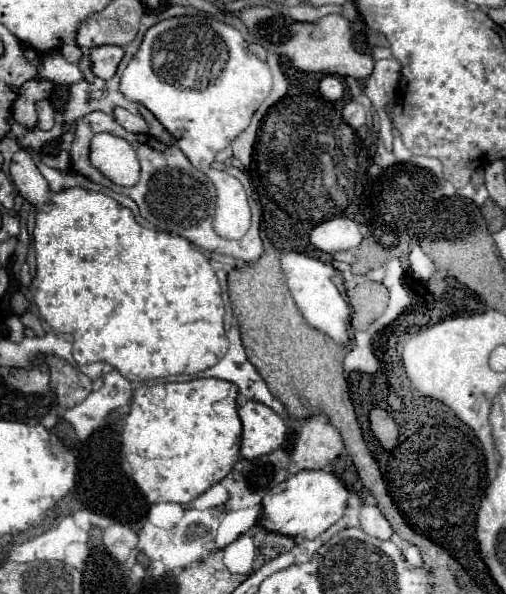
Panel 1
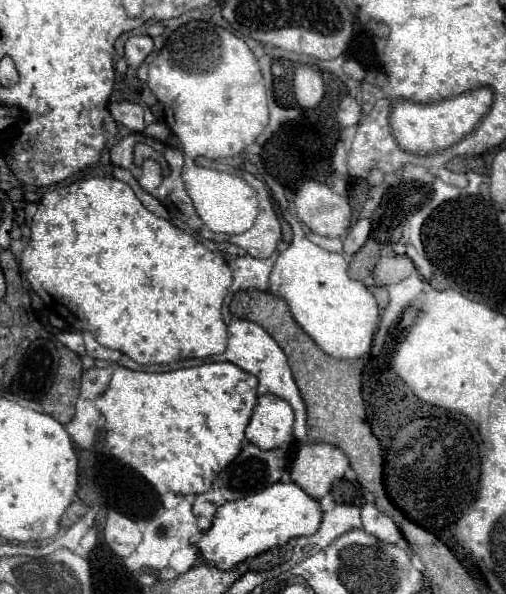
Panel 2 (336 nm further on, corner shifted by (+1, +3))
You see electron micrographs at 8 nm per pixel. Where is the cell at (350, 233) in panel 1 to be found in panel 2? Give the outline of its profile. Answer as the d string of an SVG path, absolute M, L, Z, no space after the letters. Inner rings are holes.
M303 182L295 196L295 210L301 222L325 238L341 238L351 230L353 208L349 198L335 194L327 184Z

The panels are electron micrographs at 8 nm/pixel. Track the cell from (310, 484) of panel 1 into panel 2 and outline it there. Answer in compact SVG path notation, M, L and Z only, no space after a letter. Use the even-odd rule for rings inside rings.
M275 482L269 488L247 498L223 504L213 520L213 526L195 544L205 564L221 570L231 570L235 564L263 554L269 548L281 546L297 536L313 536L323 520L323 510L317 500L303 492L295 482Z

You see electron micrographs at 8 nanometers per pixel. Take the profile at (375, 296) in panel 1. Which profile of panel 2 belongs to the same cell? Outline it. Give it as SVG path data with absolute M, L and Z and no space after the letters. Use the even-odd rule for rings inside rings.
M385 256L377 262L373 278L377 286L391 286L405 280L413 270L415 266L407 256Z

